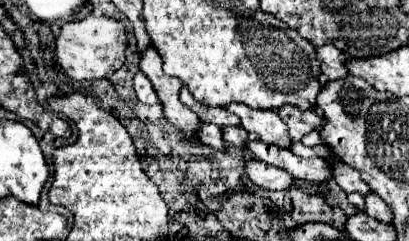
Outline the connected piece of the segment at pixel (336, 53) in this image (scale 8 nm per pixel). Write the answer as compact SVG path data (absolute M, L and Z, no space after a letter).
M325 44L325 46L315 48L315 54L317 54L317 62L319 62L321 72L329 80L337 80L347 74L347 70L345 70L347 56L341 54L341 50L337 50L333 44Z

